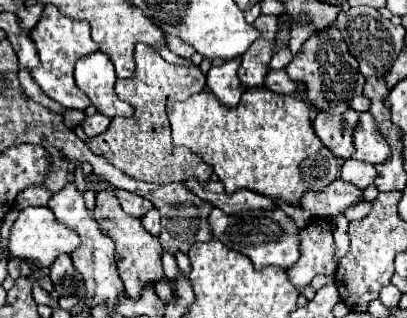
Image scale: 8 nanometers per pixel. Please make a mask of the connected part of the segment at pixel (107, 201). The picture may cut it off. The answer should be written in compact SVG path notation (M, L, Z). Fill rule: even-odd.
M98 192L96 194L96 208L94 208L94 218L102 230L102 234L110 236L116 242L116 266L118 266L118 274L124 282L126 294L134 300L140 298L142 290L152 286L160 280L164 280L164 272L162 272L162 246L158 244L158 238L154 238L152 234L148 234L140 220L134 216L126 216L126 212L120 208L118 198L112 192Z

